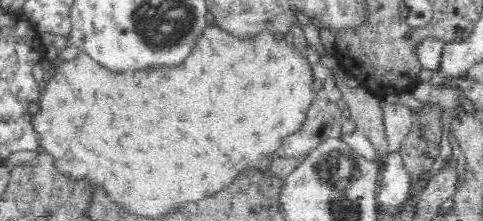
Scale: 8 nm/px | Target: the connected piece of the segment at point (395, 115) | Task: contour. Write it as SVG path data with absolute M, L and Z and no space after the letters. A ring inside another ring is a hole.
M401 103L387 105L383 110L384 126L388 140L388 152L402 152L403 143L414 129L413 110Z

